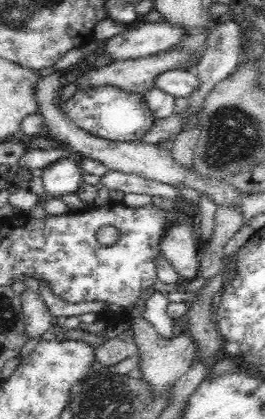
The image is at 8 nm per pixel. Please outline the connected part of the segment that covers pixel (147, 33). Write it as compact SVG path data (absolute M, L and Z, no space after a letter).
M169 22L145 23L143 25L131 26L126 32L107 39L104 46L104 53L111 57L111 62L125 59L136 59L151 56L171 48L175 48L186 36L186 28Z

